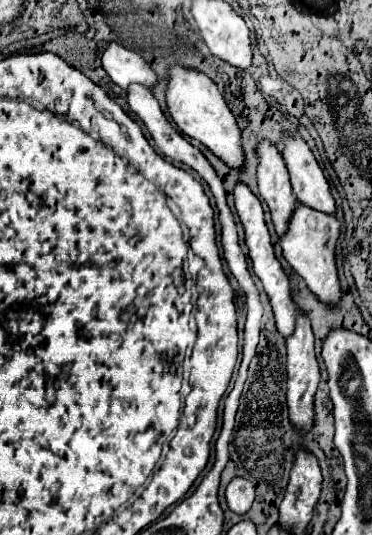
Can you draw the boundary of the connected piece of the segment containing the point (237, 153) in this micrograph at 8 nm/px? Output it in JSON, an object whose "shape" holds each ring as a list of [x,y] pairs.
{"shape":[[[173,66],[171,70],[171,80],[167,86],[167,106],[173,122],[179,126],[179,130],[207,146],[217,158],[221,158],[229,168],[241,170],[245,164],[245,154],[243,154],[243,144],[241,144],[241,128],[227,108],[221,92],[217,90],[215,82],[207,78],[205,74],[183,68],[183,66]]]}

